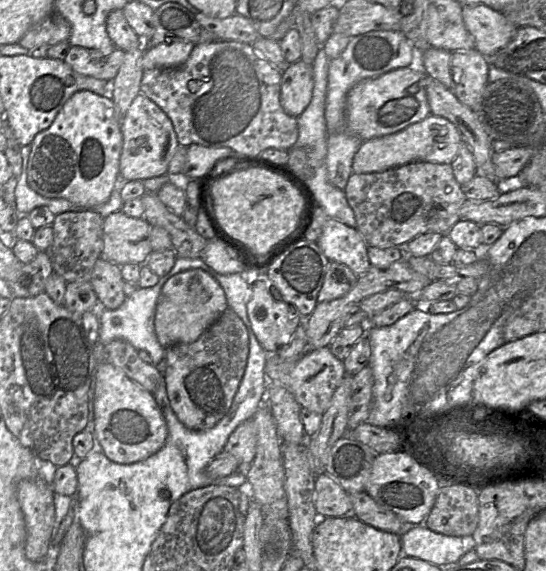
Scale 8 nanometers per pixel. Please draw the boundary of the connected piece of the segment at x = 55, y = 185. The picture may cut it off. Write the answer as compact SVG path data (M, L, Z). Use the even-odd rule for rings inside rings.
M75 92L52 124L33 139L27 166L27 183L47 198L64 198L80 210L108 201L119 178L122 150L121 121L111 96Z

